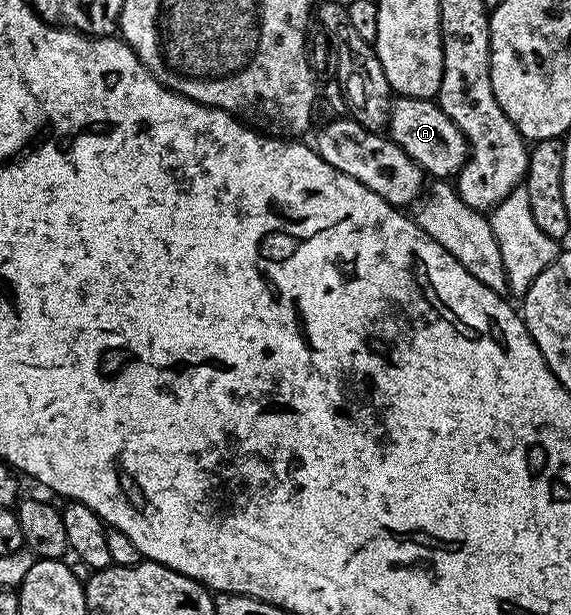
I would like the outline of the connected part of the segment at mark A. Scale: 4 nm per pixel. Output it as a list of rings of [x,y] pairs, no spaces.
[[[397,97],[388,113],[386,134],[398,144],[398,148],[402,148],[402,152],[406,152],[406,156],[410,156],[410,160],[414,160],[414,164],[424,169],[425,175],[436,180],[455,179],[468,158],[466,136],[430,98]]]

